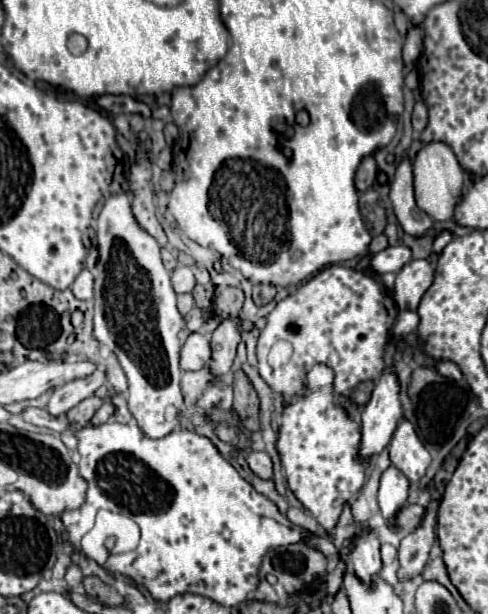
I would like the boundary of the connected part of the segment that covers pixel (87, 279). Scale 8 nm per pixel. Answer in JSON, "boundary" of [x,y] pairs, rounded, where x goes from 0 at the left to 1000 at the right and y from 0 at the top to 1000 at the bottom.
{"boundary":[[[170,436],[166,446],[154,453],[145,472],[150,472],[150,479],[154,479],[158,485],[166,485],[166,489],[191,485],[191,446],[186,446],[178,436]]]}

